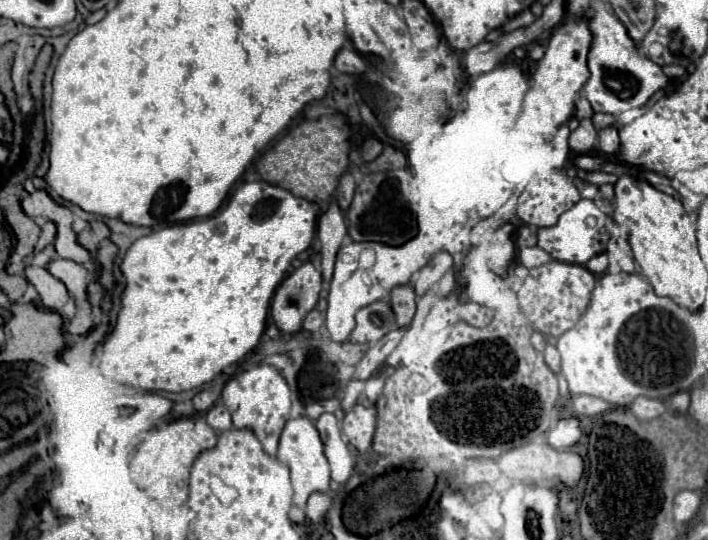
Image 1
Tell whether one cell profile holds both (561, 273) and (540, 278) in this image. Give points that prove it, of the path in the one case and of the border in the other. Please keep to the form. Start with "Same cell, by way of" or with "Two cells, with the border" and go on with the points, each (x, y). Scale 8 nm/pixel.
Same cell, by way of (551, 280)

